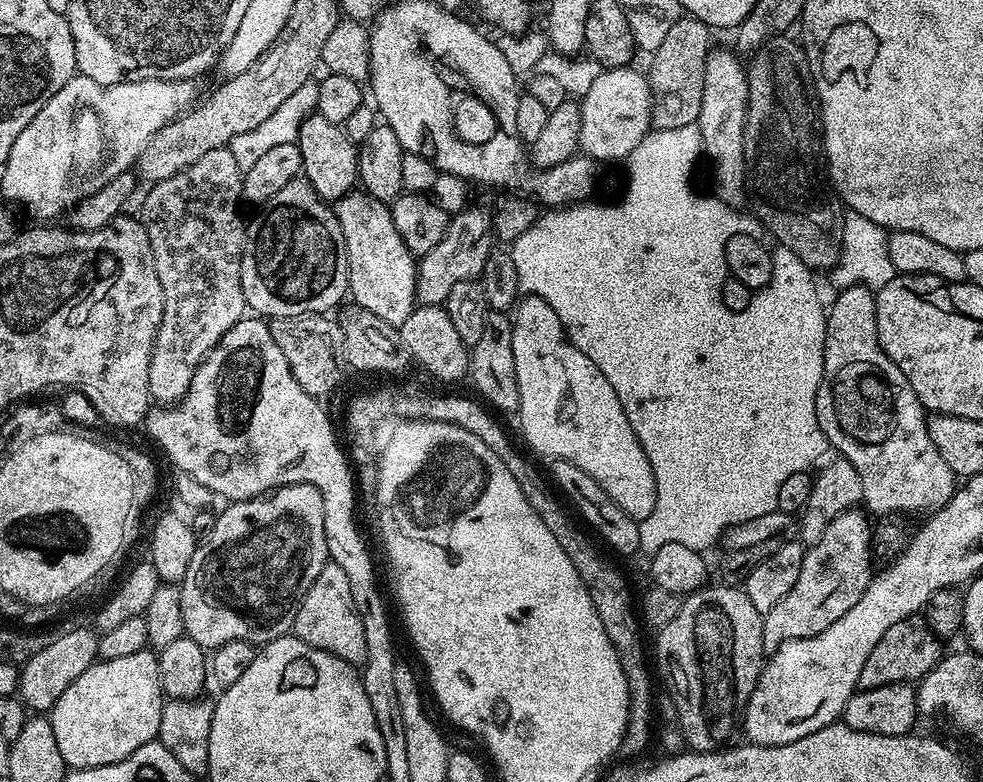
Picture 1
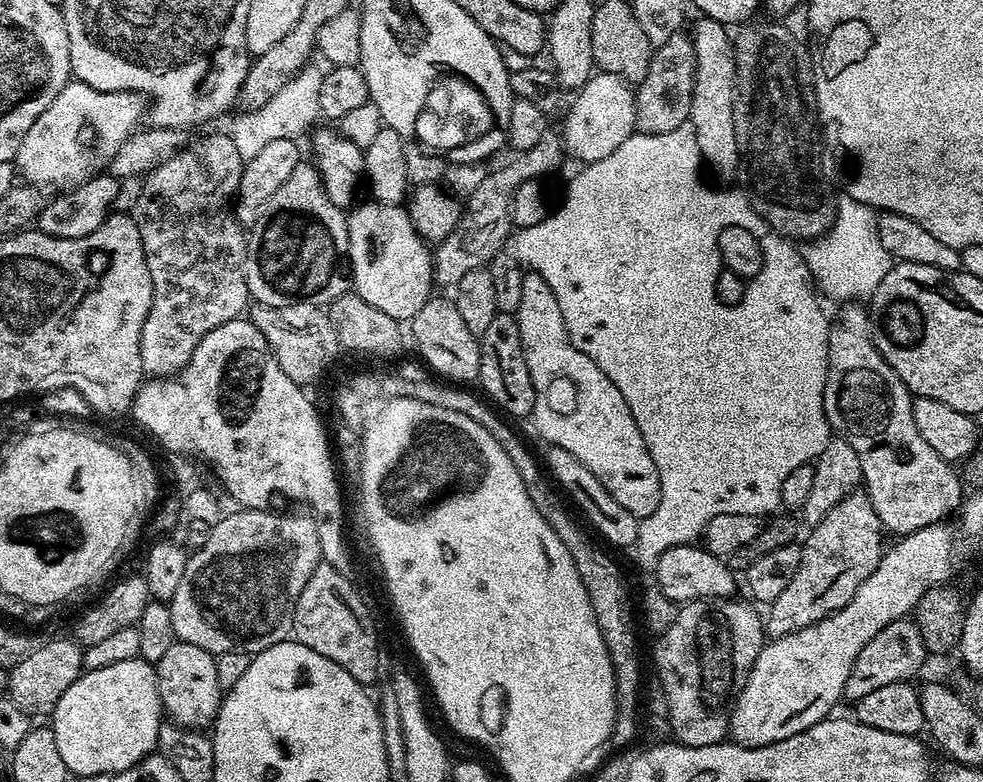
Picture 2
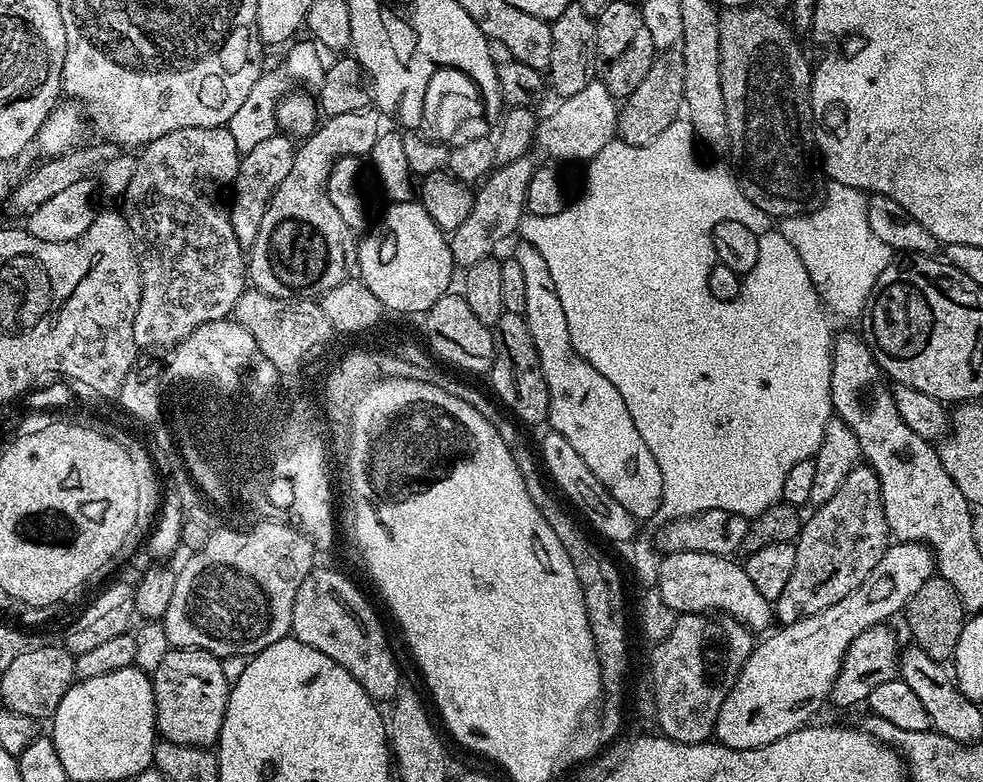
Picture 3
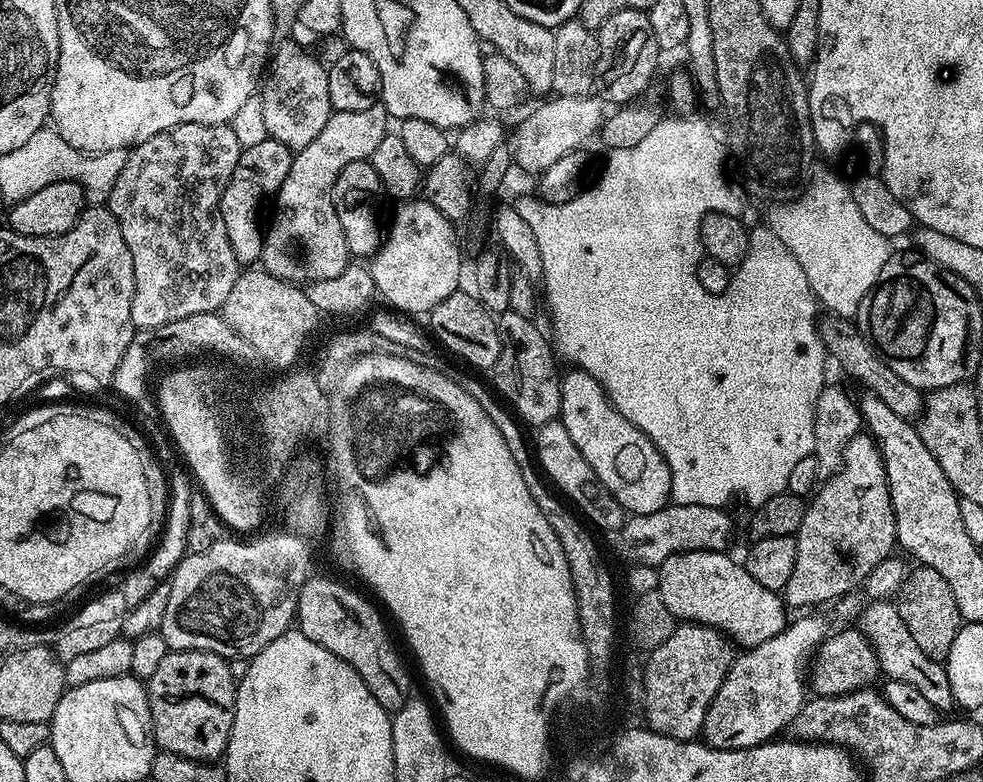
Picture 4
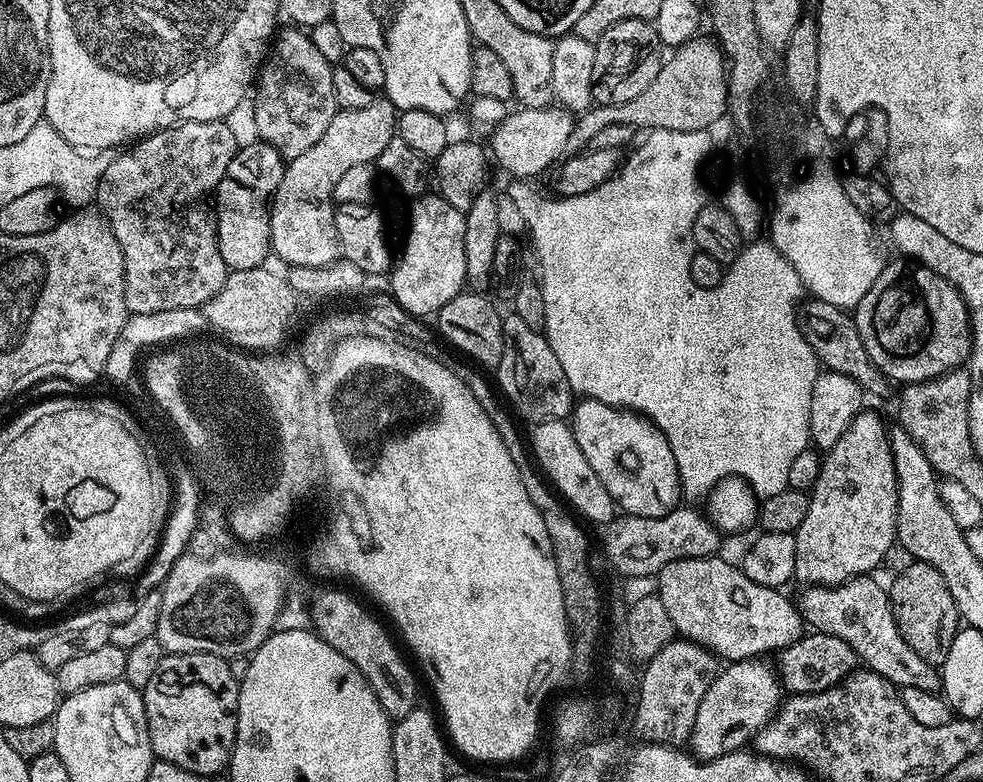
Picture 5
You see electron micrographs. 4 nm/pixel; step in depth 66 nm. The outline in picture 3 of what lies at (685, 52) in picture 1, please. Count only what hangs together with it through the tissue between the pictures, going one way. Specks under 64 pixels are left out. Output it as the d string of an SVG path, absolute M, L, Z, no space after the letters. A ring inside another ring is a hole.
M677 49L661 51L653 59L646 77L625 97L617 115L617 135L627 145L649 144L666 127L679 119L683 109L684 90L685 60Z

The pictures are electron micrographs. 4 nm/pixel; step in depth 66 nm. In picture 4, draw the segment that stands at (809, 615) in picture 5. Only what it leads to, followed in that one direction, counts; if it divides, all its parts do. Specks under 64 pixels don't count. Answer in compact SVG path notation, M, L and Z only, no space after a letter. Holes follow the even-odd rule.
M887 599L869 603L867 606L869 608L861 614L858 627L876 651L881 673L888 680L906 682L914 686L914 690L921 692L930 702L930 706L936 708L937 713L944 714L948 707L952 708L954 703L945 665L922 654L918 642L914 642L914 637L910 635L910 630L906 630L906 622L902 622L902 614L896 609L895 603Z

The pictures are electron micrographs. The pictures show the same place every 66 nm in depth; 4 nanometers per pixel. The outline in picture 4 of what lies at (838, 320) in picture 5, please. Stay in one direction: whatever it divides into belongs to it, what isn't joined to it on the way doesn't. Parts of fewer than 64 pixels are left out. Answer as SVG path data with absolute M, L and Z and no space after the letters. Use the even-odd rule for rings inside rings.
M840 318L837 320L840 320L837 324L821 323L819 325L825 353L831 359L833 356L840 363L842 371L865 384L868 387L865 389L871 395L882 398L882 402L886 402L886 406L890 406L890 410L894 410L894 414L898 414L898 418L915 421L924 411L925 393L914 386L910 386L910 382L902 382L902 378L898 378L898 374L894 374L894 370L890 370L890 366L886 366L886 362L882 362L882 358L877 352L872 351L871 344L864 339L859 328L851 319Z

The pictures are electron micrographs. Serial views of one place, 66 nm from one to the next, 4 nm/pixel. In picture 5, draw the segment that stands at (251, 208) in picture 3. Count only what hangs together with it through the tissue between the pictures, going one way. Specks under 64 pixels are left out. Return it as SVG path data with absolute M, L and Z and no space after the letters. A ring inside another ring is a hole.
M257 142L237 148L230 166L226 166L224 181L214 193L214 215L218 250L229 270L250 270L261 267L270 256L270 197L282 182L286 161L274 146Z

